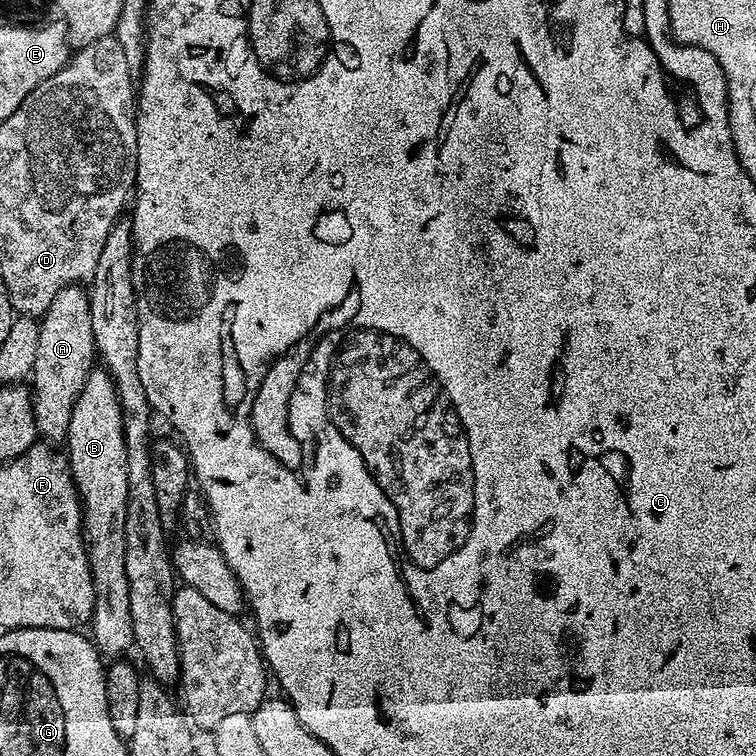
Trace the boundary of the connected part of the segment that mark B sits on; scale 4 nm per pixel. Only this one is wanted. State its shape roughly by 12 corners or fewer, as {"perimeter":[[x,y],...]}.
{"perimeter":[[103,367],[66,455],[84,514],[105,657],[133,647],[123,408]]}

